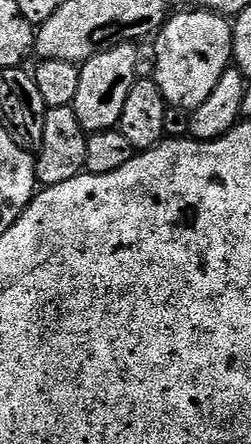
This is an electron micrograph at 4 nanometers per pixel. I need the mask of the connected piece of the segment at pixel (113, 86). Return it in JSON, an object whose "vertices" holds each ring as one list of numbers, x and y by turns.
{"vertices":[[132,42,113,44,80,65,78,94,74,94,74,102,70,106,74,114,78,114,78,122,82,122,85,132,107,132,119,125,122,106,126,106,126,94,130,94,138,79,136,47]]}

